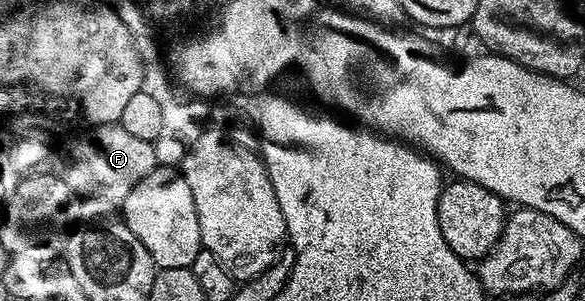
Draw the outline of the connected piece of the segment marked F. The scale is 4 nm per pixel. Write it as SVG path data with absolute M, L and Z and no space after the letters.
M120 122L98 126L90 139L81 139L69 151L70 163L63 170L63 178L67 185L79 197L89 199L106 199L113 205L120 205L133 189L149 173L159 165L157 147L154 144L142 141L127 133Z

